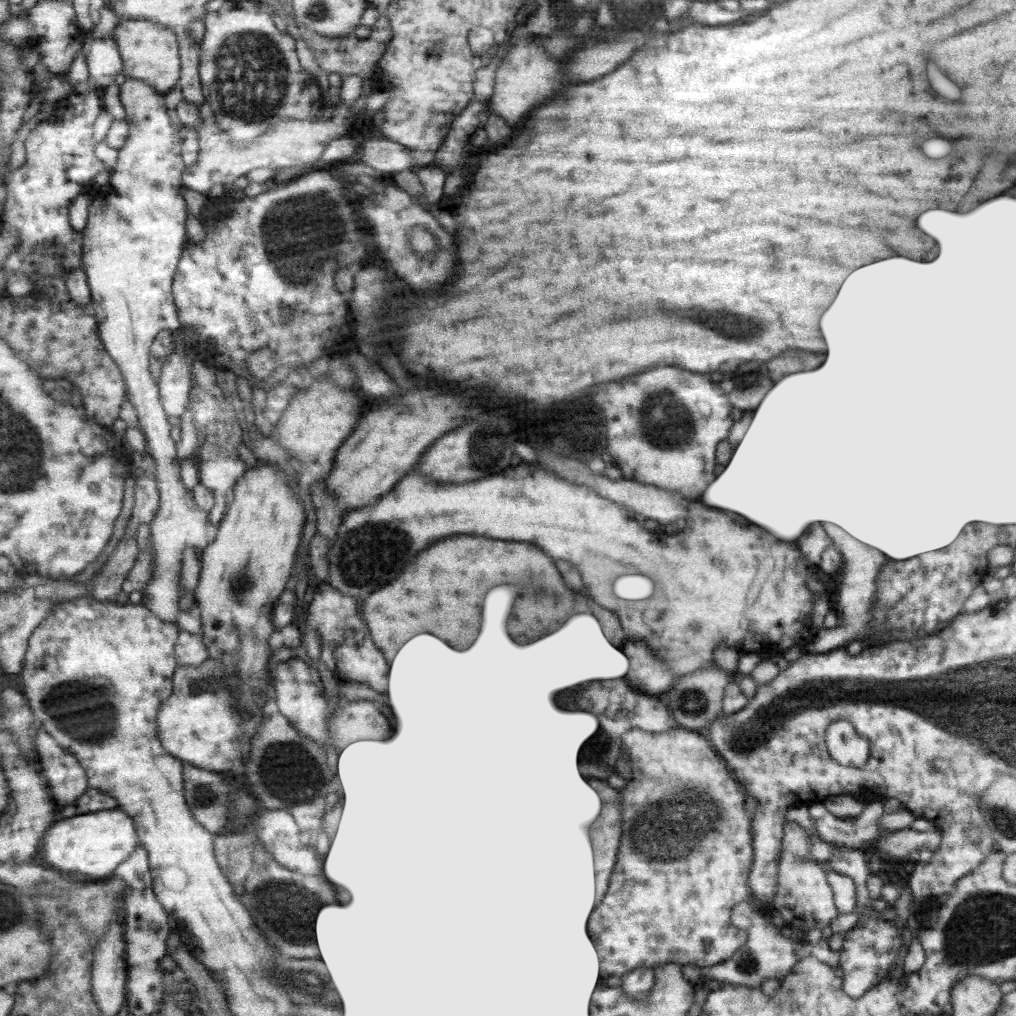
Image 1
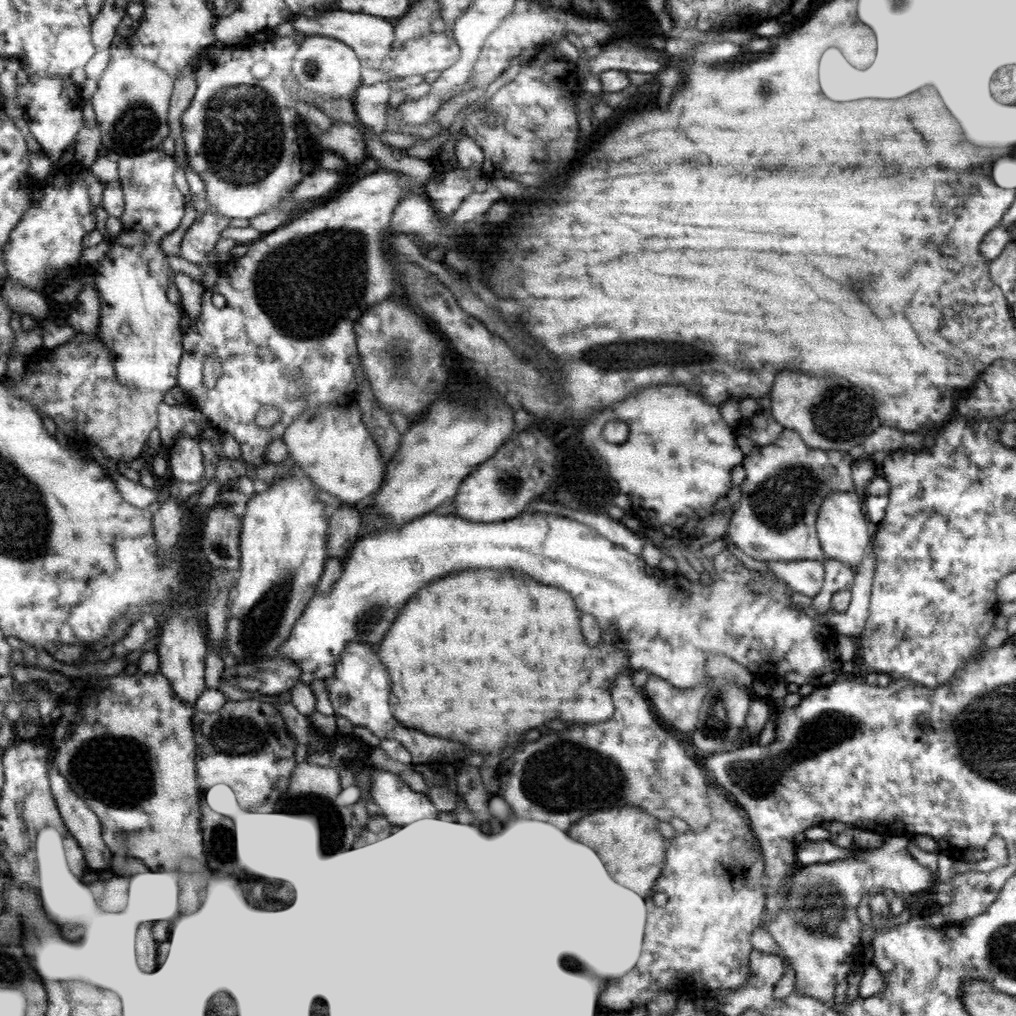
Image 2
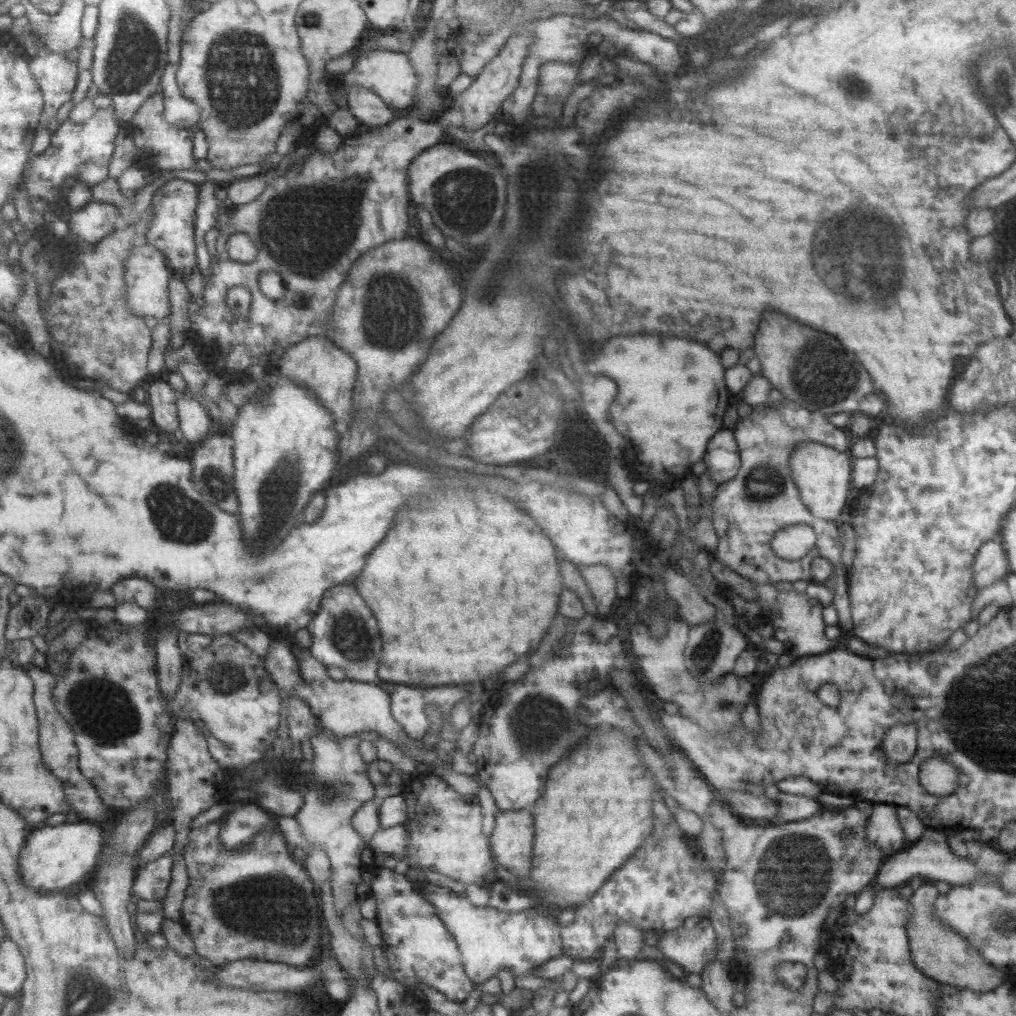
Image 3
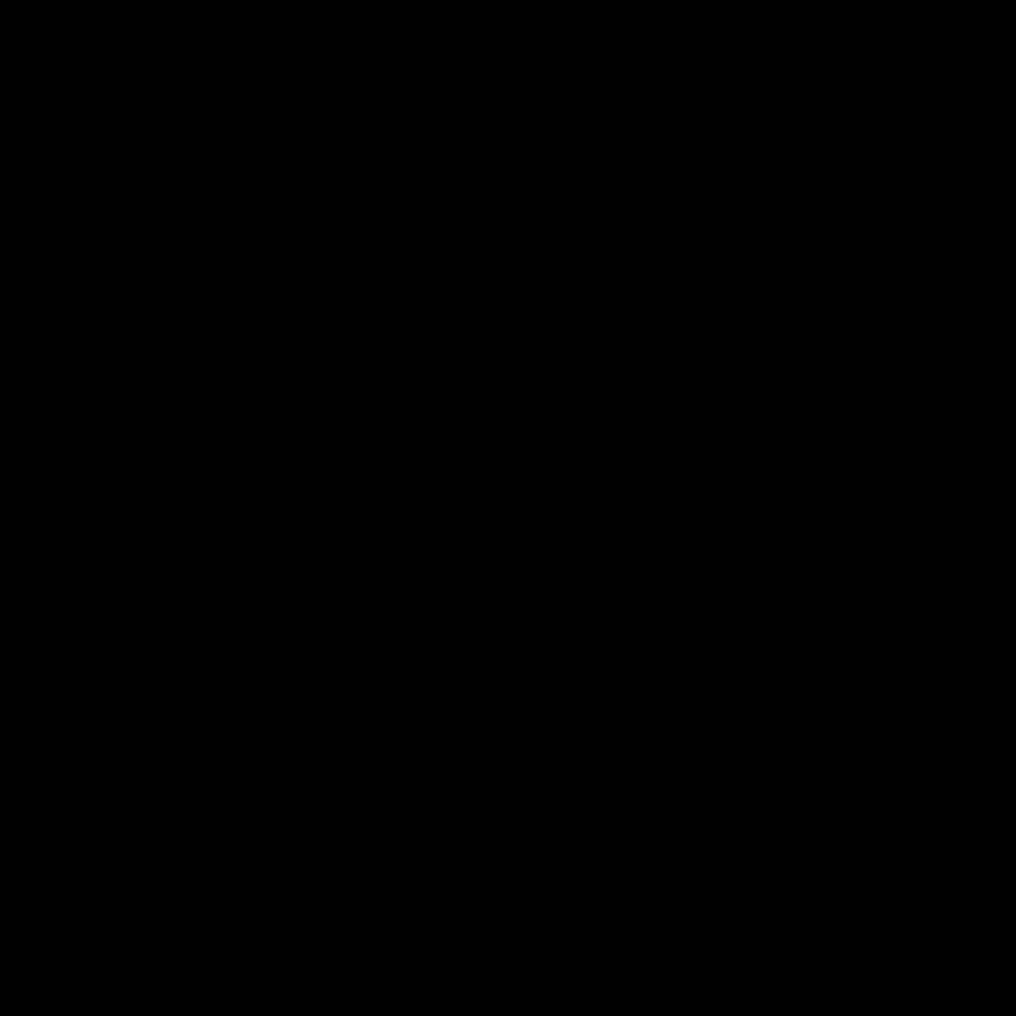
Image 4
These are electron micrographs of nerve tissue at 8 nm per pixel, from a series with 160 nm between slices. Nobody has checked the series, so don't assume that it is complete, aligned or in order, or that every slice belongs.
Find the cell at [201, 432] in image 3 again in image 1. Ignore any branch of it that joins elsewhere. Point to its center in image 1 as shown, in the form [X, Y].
[175, 380]

